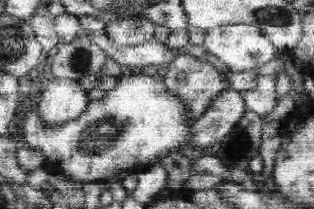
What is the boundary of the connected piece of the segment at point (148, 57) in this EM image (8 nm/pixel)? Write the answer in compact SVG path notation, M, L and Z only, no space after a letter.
M105 30L87 31L83 33L93 44L96 44L108 57L112 57L117 63L130 67L132 70L143 70L169 65L178 55L165 44L153 42L137 45L125 46L109 40Z

